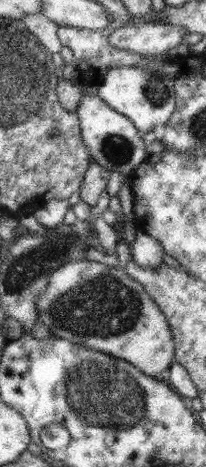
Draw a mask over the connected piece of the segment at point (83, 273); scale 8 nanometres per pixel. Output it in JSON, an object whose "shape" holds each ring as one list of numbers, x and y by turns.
{"shape":[[91,259,58,266,50,270,48,286,40,292,36,307,38,318,34,323,46,326,50,336,120,358,144,375,163,377,173,362,173,338,165,316,142,286,121,267]]}

